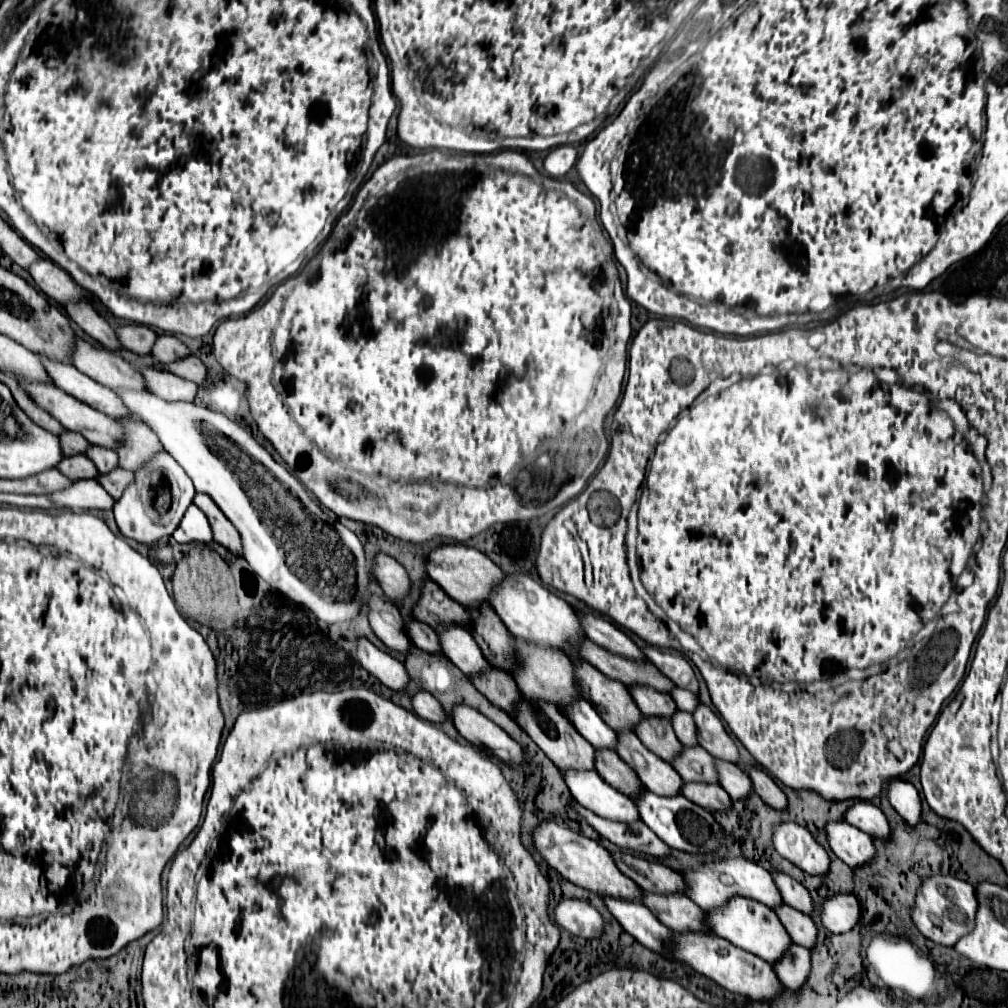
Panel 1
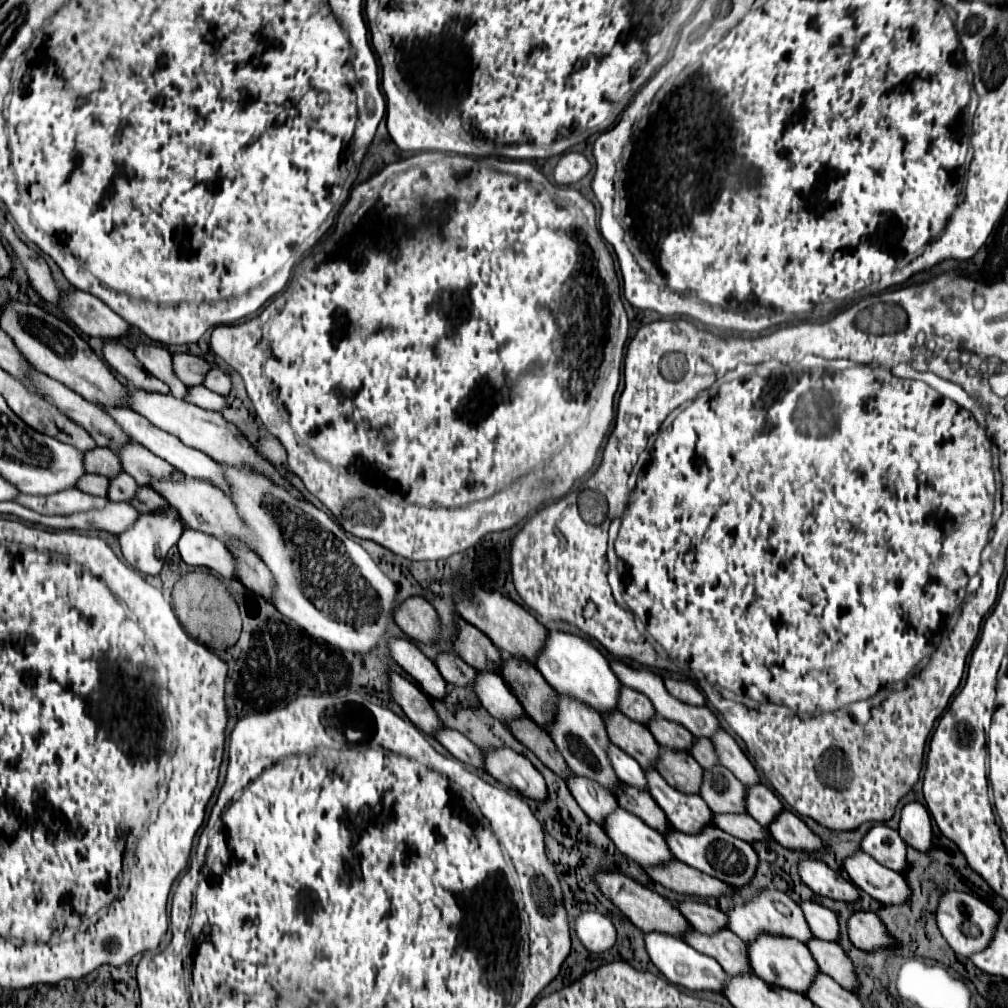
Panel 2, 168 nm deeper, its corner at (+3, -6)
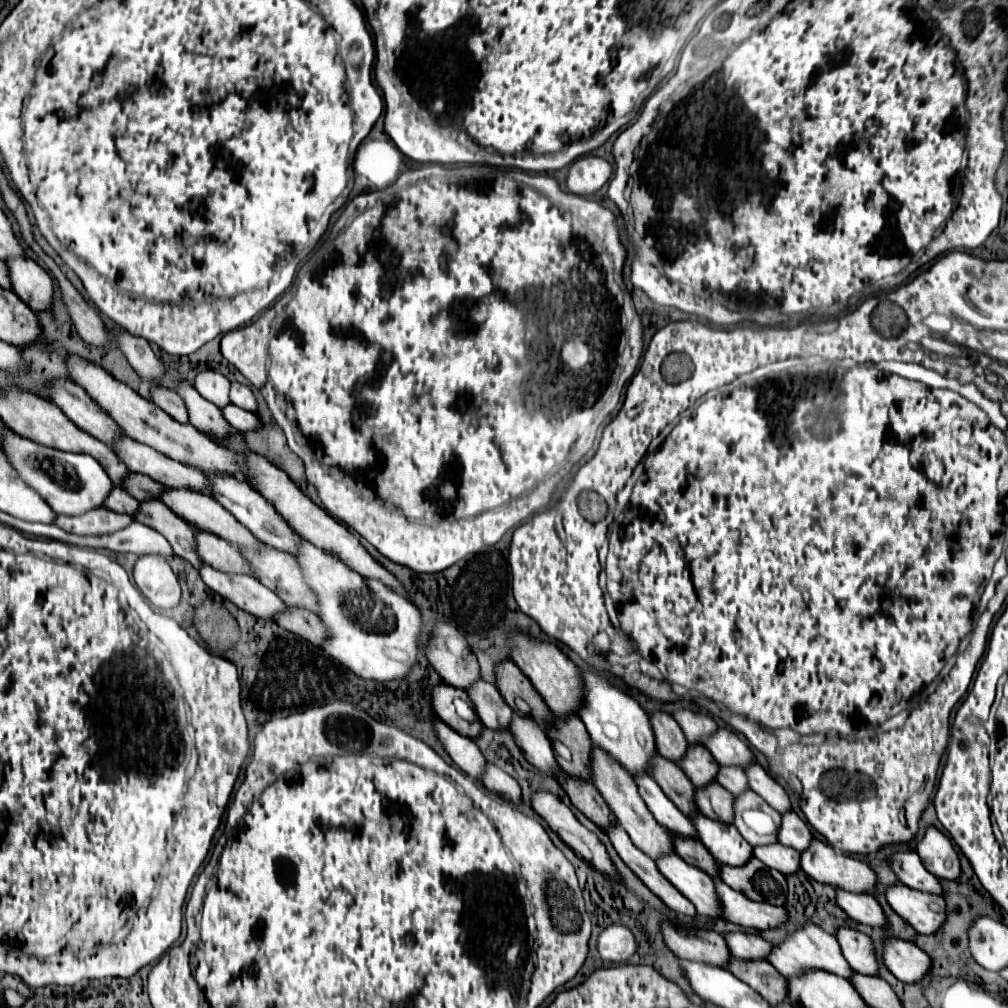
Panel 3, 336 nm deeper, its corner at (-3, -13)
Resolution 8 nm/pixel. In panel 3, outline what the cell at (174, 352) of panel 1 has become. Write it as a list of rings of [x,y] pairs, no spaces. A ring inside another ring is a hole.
[[[214,370],[200,372],[196,376],[194,388],[200,392],[200,396],[210,400],[218,408],[224,408],[224,406],[230,404],[230,398],[228,398],[228,394],[230,394],[230,380],[226,376],[222,376],[220,372],[214,372]]]

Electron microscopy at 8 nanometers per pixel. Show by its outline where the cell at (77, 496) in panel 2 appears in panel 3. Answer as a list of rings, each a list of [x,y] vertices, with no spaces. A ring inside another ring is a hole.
[[[108,508],[90,510],[88,514],[82,514],[80,518],[72,516],[58,516],[56,526],[60,526],[66,532],[80,534],[80,536],[100,536],[100,534],[112,534],[122,528],[126,528],[132,522],[126,514],[116,514]]]

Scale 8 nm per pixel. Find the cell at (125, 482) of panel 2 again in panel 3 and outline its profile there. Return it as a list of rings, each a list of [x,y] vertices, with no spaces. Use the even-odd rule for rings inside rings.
[[[144,502],[136,520],[158,530],[172,544],[176,556],[188,560],[196,570],[200,570],[202,560],[198,558],[194,528],[164,506],[164,502]]]

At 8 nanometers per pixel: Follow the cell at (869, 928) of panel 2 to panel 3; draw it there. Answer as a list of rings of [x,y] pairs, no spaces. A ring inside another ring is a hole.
[[[896,938],[886,940],[884,964],[898,980],[908,984],[920,982],[932,970],[932,958],[928,958],[924,950],[920,950],[916,944]]]

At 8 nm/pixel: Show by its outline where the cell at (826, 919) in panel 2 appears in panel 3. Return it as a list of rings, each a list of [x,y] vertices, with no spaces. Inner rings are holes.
[[[840,928],[836,932],[836,938],[840,942],[844,958],[856,972],[878,976],[878,958],[874,954],[874,942],[870,936],[852,928]]]

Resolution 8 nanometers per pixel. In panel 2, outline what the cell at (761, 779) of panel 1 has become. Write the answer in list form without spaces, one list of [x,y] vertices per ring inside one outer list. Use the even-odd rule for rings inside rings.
[[[782,809],[770,823],[770,833],[778,843],[782,843],[788,849],[802,849],[808,853],[814,853],[822,843],[818,835],[814,835],[806,823],[792,813],[790,809]]]

